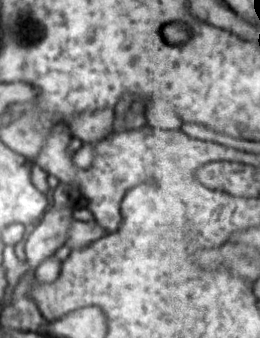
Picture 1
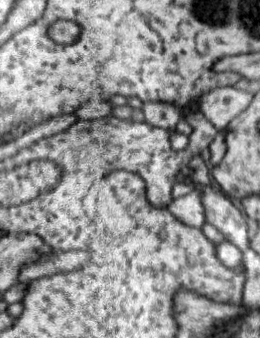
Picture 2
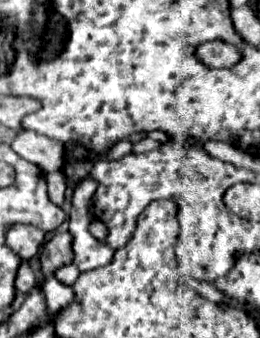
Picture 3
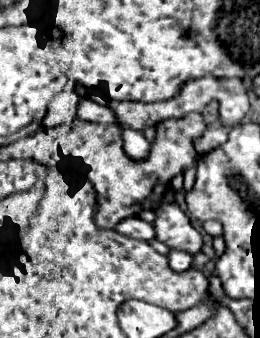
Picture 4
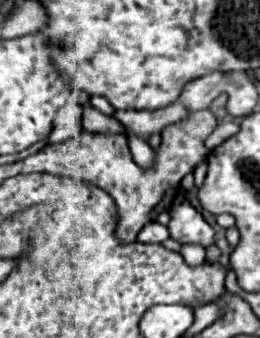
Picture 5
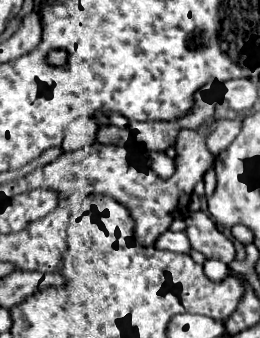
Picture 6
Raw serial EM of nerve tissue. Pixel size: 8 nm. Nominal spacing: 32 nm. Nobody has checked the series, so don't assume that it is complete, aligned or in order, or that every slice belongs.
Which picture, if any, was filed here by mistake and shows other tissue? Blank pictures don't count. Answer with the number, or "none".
none

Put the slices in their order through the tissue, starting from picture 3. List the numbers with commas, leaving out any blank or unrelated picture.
3, 2, 1, 6, 4, 5

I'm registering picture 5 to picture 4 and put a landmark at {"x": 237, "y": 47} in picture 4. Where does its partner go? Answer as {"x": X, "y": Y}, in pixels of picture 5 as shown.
{"x": 239, "y": 44}

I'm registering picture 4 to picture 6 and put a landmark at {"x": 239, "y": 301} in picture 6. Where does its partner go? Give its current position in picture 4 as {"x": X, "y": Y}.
{"x": 198, "y": 297}

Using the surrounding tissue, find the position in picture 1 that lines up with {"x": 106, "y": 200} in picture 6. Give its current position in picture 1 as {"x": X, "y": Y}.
{"x": 141, "y": 186}

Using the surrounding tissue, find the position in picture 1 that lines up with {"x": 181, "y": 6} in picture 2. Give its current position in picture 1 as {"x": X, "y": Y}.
{"x": 55, "y": 25}

